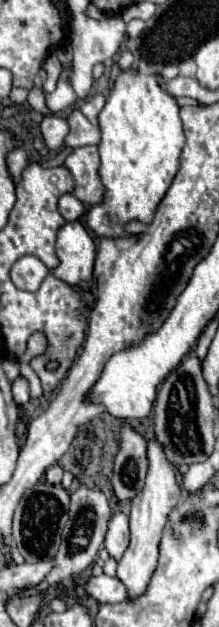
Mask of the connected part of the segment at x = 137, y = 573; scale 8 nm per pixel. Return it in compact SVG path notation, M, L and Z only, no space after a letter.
M155 439L147 445L147 457L149 457L149 471L147 471L145 487L131 503L131 517L129 517L131 543L129 543L129 549L125 551L125 555L121 557L119 565L117 565L117 579L121 583L125 583L127 601L135 601L147 591L151 575L157 567L159 541L161 541L161 531L165 527L167 515L181 501L181 489L175 481L175 467L167 461L161 445Z

